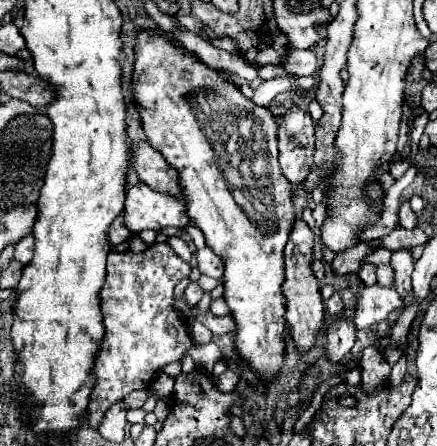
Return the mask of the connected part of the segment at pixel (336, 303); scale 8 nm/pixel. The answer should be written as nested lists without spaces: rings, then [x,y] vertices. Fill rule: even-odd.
[[[334,293],[328,301],[326,301],[326,309],[332,317],[342,317],[344,313],[344,303],[342,303],[342,297],[338,293]]]

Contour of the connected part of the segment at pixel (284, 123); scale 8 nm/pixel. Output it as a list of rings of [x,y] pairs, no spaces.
[[[288,109],[278,125],[278,161],[292,187],[302,185],[314,165],[314,123],[308,111]]]

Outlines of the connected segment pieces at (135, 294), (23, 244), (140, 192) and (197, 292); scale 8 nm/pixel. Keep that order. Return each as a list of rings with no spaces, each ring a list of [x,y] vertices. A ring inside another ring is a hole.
[[[168,243],[150,245],[144,253],[110,251],[106,271],[100,297],[106,335],[92,371],[96,375],[96,387],[90,395],[86,415],[92,429],[98,429],[100,419],[112,403],[122,401],[130,391],[148,387],[156,371],[172,361],[182,361],[188,349],[194,347],[190,329],[184,327],[184,321],[174,309],[174,289],[182,279],[190,277],[190,265]],[[170,317],[176,317],[178,323],[170,325]]]
[[[28,235],[28,237],[24,237],[22,241],[16,243],[16,247],[14,247],[14,259],[20,261],[20,263],[24,263],[24,265],[28,265],[32,261],[32,255],[34,255],[34,237]]]
[[[138,183],[126,191],[124,223],[132,233],[138,233],[142,229],[182,229],[190,219],[186,219],[184,205],[178,197]]]
[[[190,283],[188,287],[186,287],[186,291],[184,291],[184,297],[186,297],[186,301],[190,303],[190,305],[196,305],[200,299],[202,299],[202,287],[198,285],[198,283]]]

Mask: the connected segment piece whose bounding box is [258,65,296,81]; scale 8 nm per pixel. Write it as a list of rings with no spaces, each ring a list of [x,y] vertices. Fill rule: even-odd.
[[[266,65],[264,69],[258,69],[258,75],[266,81],[266,79],[276,79],[276,77],[296,77],[290,75],[282,65]]]

